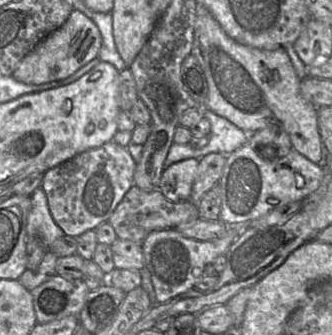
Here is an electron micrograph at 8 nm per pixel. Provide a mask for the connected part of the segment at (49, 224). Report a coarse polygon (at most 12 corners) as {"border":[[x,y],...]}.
{"border":[[44,190],[30,195],[28,237],[48,249],[65,233],[54,221]]}

